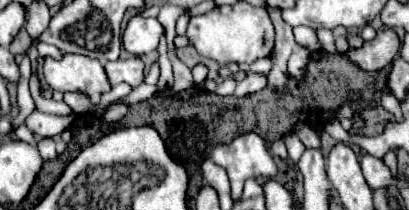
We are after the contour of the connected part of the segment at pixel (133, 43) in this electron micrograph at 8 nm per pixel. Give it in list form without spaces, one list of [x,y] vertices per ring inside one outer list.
[[[133,16],[123,32],[123,48],[135,56],[153,52],[159,46],[165,28],[157,18],[139,18]]]

